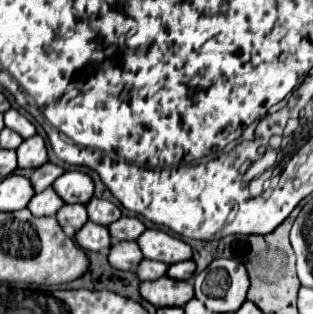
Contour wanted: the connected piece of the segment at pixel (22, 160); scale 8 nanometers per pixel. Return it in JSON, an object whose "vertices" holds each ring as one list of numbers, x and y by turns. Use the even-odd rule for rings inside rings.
{"vertices":[[32,136,20,144,18,152,18,168,40,168,48,162,48,152,42,136]]}

